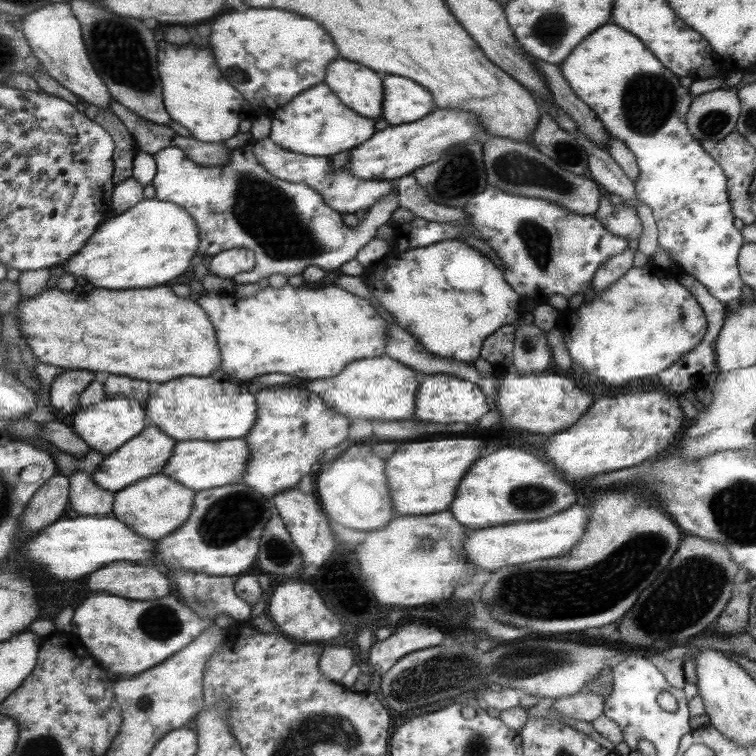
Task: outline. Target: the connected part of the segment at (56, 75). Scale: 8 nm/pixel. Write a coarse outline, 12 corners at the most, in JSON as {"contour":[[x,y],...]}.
{"contour":[[56,2],[25,15],[42,69],[84,105],[110,108],[79,19]]}

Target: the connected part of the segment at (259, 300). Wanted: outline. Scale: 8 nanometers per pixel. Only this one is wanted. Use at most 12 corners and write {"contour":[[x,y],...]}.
{"contour":[[336,288],[198,300],[221,372],[332,378],[386,354],[386,322]]}

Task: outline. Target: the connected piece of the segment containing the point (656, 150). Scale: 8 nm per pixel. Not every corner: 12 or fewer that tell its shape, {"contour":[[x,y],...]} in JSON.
{"contour":[[604,26],[560,64],[634,154],[659,246],[720,302],[742,297],[726,172],[694,100]]}

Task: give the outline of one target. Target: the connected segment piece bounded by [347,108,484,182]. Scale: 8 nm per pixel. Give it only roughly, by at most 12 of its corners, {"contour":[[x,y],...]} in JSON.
{"contour":[[436,108],[352,149],[360,180],[397,182],[472,136],[474,116]]}

